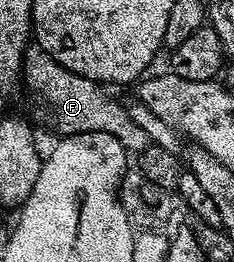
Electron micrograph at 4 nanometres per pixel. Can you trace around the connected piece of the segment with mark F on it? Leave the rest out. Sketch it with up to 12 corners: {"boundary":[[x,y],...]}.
{"boundary":[[35,43],[21,72],[57,136],[108,132],[134,155],[148,136],[101,84]]}

